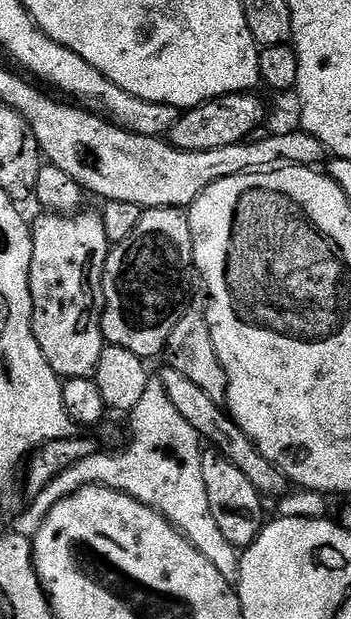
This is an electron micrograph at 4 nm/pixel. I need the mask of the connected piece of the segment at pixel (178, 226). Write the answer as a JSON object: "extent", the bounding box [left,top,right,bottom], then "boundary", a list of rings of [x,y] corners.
{"extent":[100,209,193,359],"boundary":[[[145,209],[134,235],[122,243],[112,245],[108,262],[104,268],[104,308],[100,315],[100,326],[107,344],[126,347],[134,355],[151,359],[165,352],[168,340],[186,308],[184,302],[184,280],[188,269],[193,268],[192,232],[188,214],[184,209]]]}

